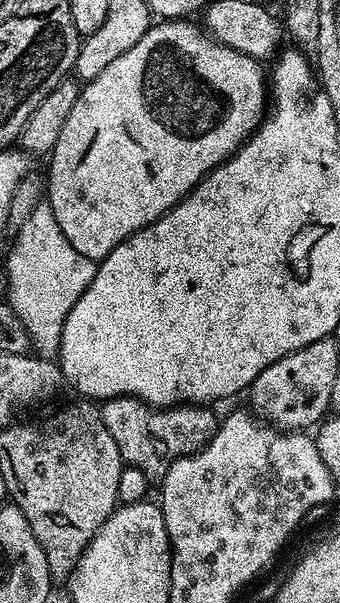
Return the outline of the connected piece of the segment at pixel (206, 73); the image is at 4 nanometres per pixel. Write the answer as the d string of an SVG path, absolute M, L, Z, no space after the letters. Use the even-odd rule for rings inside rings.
M164 19L153 24L126 51L126 55L118 55L102 75L87 82L81 88L78 99L74 102L74 108L66 118L65 125L58 135L58 143L54 143L52 152L47 158L48 177L46 176L46 203L54 211L54 219L58 219L58 227L62 227L62 235L70 239L70 247L86 259L99 263L104 257L118 247L118 243L131 239L140 229L154 223L163 213L169 213L174 206L187 195L196 184L201 181L211 169L218 168L227 157L232 156L253 133L260 127L261 121L266 116L266 69L257 58L246 55L242 51L224 45L209 35L199 24L191 25L188 19Z

